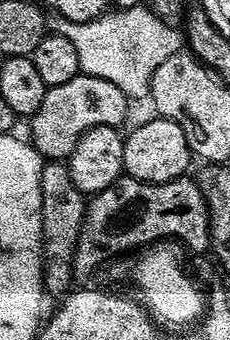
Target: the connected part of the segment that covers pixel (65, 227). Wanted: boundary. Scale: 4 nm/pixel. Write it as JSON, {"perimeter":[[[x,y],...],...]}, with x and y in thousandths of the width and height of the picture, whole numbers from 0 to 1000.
{"perimeter":[[[204,471],[174,503],[183,576],[183,847],[204,865],[309,859],[322,812],[322,741],[348,668],[374,629],[378,582],[313,538],[300,482]]]}

